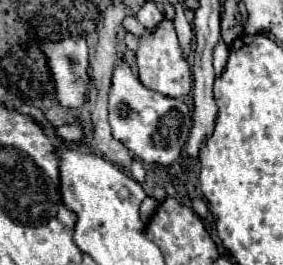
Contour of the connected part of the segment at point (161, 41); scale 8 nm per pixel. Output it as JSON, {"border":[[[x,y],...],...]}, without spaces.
{"border":[[[163,20],[153,32],[145,30],[145,34],[139,38],[137,48],[137,68],[139,68],[139,80],[145,88],[159,92],[169,98],[183,98],[191,90],[191,72],[189,62],[183,60],[179,40],[173,28],[173,22]]]}

